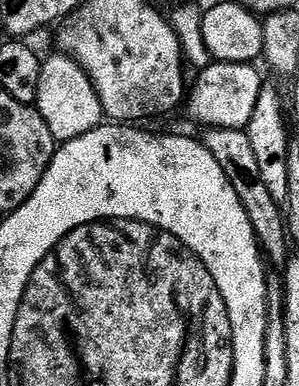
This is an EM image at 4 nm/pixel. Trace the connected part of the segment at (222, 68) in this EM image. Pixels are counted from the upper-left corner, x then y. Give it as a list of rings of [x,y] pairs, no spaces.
[[[213,60],[206,68],[195,74],[196,82],[191,82],[186,93],[186,109],[200,127],[209,129],[247,130],[250,115],[254,113],[254,103],[262,88],[257,66],[246,62],[224,62]]]

